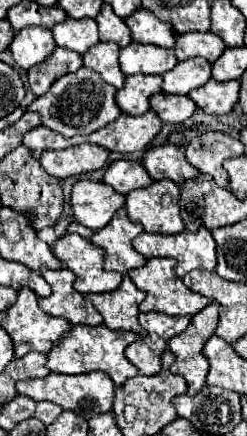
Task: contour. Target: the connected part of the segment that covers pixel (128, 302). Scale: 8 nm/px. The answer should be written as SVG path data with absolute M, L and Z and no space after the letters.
M123 277L123 283L119 289L111 293L95 293L89 295L95 309L103 315L105 325L113 331L133 331L137 335L145 335L145 331L139 325L139 303L145 299L145 293L129 281L129 277Z

